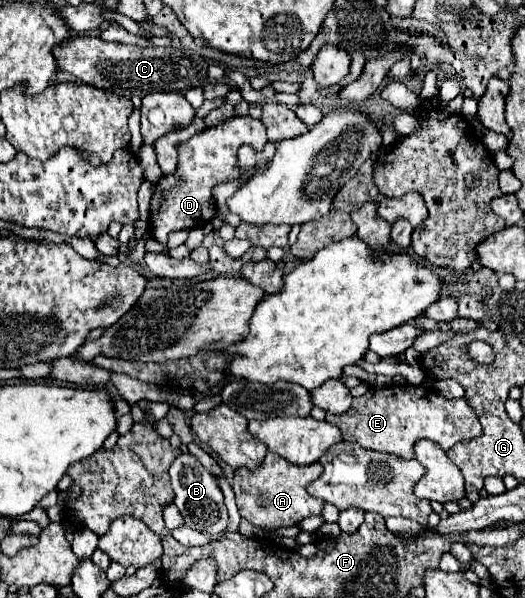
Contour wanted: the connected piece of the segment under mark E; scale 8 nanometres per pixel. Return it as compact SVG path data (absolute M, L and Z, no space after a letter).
M391 385L381 389L369 387L363 397L353 399L347 413L327 415L325 419L341 429L345 441L359 443L365 449L393 453L403 459L415 459L413 445L419 439L431 439L447 451L461 441L481 435L481 423L465 397L445 399L425 385Z

